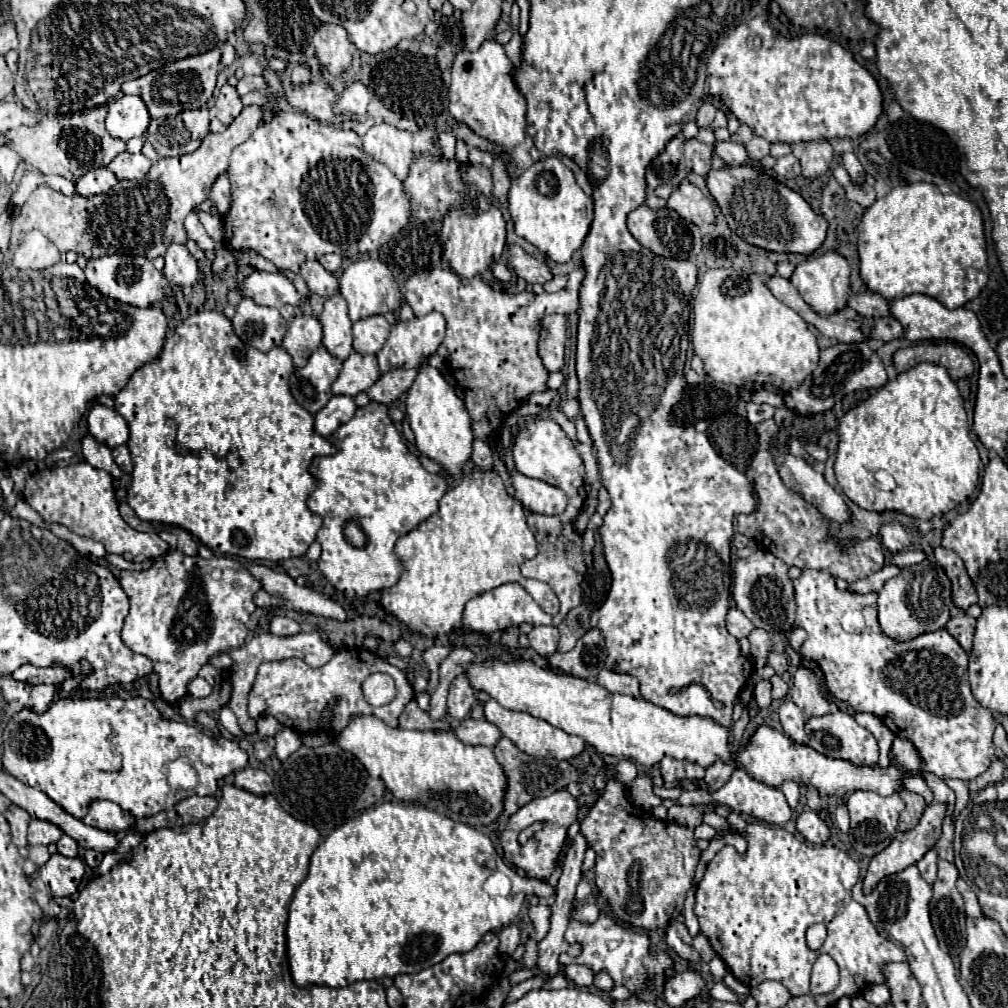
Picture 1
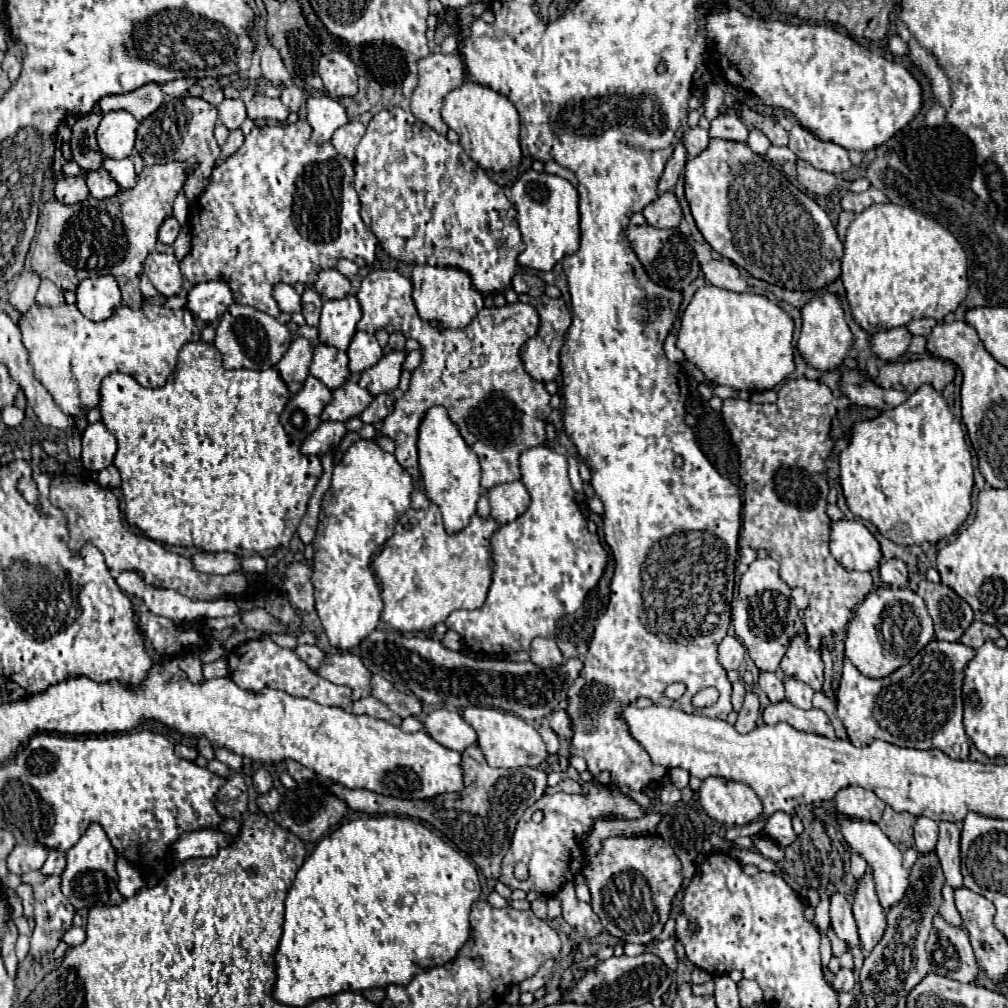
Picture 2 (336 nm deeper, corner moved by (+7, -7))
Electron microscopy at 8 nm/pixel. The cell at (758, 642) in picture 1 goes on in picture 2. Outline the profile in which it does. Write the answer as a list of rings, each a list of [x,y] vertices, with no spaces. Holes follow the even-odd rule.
[[[798,632],[784,658],[782,658],[782,674],[784,676],[794,676],[796,680],[808,684],[814,690],[822,690],[824,682],[824,662],[820,656],[820,648],[810,648],[806,642],[806,632]]]

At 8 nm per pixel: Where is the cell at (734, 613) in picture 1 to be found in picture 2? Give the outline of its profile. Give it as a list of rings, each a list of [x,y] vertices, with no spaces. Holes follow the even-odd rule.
[[[726,636],[718,646],[718,662],[724,670],[738,670],[742,666],[744,654],[746,648],[734,636]]]

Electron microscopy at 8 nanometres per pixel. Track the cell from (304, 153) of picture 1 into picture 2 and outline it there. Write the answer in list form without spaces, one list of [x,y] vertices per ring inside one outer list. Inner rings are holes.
[[[298,120],[298,122],[288,124],[288,126],[252,128],[252,132],[246,136],[244,144],[232,156],[228,156],[224,162],[220,162],[212,168],[208,186],[198,198],[200,210],[192,210],[192,214],[190,214],[192,250],[180,260],[180,270],[182,270],[184,278],[188,278],[190,284],[208,282],[208,280],[222,280],[230,286],[230,290],[234,294],[234,304],[246,304],[246,306],[252,306],[252,308],[266,312],[270,316],[278,316],[280,308],[272,296],[272,290],[276,284],[284,282],[284,284],[294,286],[296,282],[302,282],[304,286],[314,286],[314,282],[318,280],[318,272],[326,270],[326,268],[336,268],[336,262],[340,258],[348,258],[348,260],[356,262],[358,266],[370,266],[376,258],[376,240],[374,240],[374,234],[366,228],[366,224],[360,218],[360,200],[358,200],[358,194],[354,192],[352,176],[354,176],[352,162],[346,160],[344,156],[338,156],[338,152],[334,152],[334,146],[330,142],[326,144],[326,160],[322,160],[322,148],[318,144],[310,142],[310,124],[306,120]]]

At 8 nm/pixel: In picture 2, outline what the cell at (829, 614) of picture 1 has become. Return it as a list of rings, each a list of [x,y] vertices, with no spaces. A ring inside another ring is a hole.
[[[930,640],[918,656],[882,680],[862,676],[850,660],[844,660],[836,702],[848,740],[852,744],[870,744],[870,740],[880,738],[902,748],[940,748],[954,760],[966,760],[970,738],[962,724],[962,680],[964,668],[974,656],[974,648],[962,642]]]

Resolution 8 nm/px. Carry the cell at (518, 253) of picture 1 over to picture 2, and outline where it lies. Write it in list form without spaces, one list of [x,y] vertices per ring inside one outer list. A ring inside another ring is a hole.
[[[396,106],[396,108],[388,108],[382,110],[378,114],[374,114],[374,118],[370,120],[370,124],[366,126],[366,134],[362,136],[360,144],[356,146],[356,158],[354,158],[354,188],[358,192],[360,198],[360,214],[364,224],[368,226],[368,230],[376,236],[378,244],[382,246],[382,250],[394,258],[394,260],[402,260],[406,264],[434,264],[440,268],[458,268],[470,274],[474,288],[478,288],[478,292],[504,292],[506,286],[512,282],[512,276],[516,272],[516,258],[524,248],[520,230],[518,230],[518,220],[516,220],[516,210],[510,204],[510,200],[504,196],[504,188],[498,186],[494,180],[490,180],[490,176],[474,162],[466,156],[466,152],[462,150],[460,144],[452,144],[448,142],[446,136],[438,134],[434,128],[430,128],[428,124],[424,124],[422,120],[418,120],[412,112]]]

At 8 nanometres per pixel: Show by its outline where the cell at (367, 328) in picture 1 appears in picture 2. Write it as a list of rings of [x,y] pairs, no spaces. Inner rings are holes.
[[[358,330],[354,334],[346,354],[350,358],[350,372],[352,374],[362,374],[364,370],[372,368],[384,356],[376,336],[368,334],[368,332],[362,332],[362,330]]]

